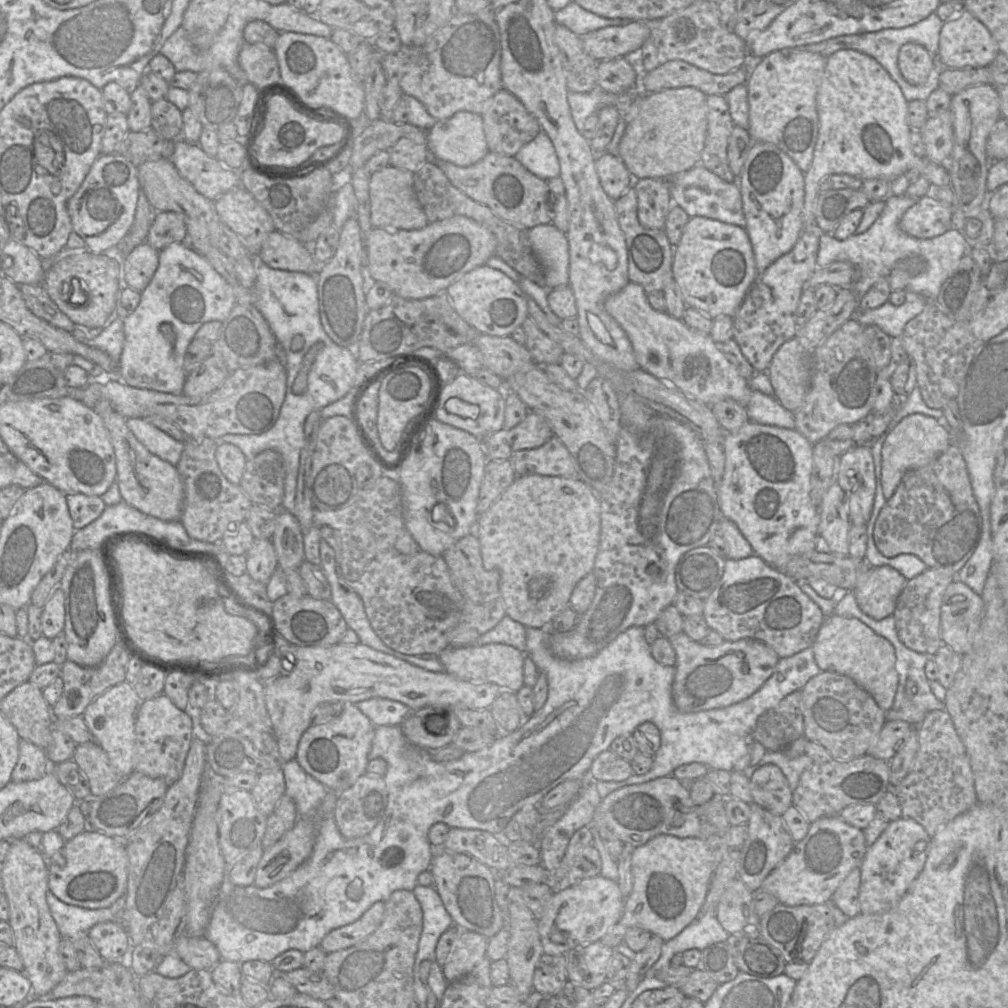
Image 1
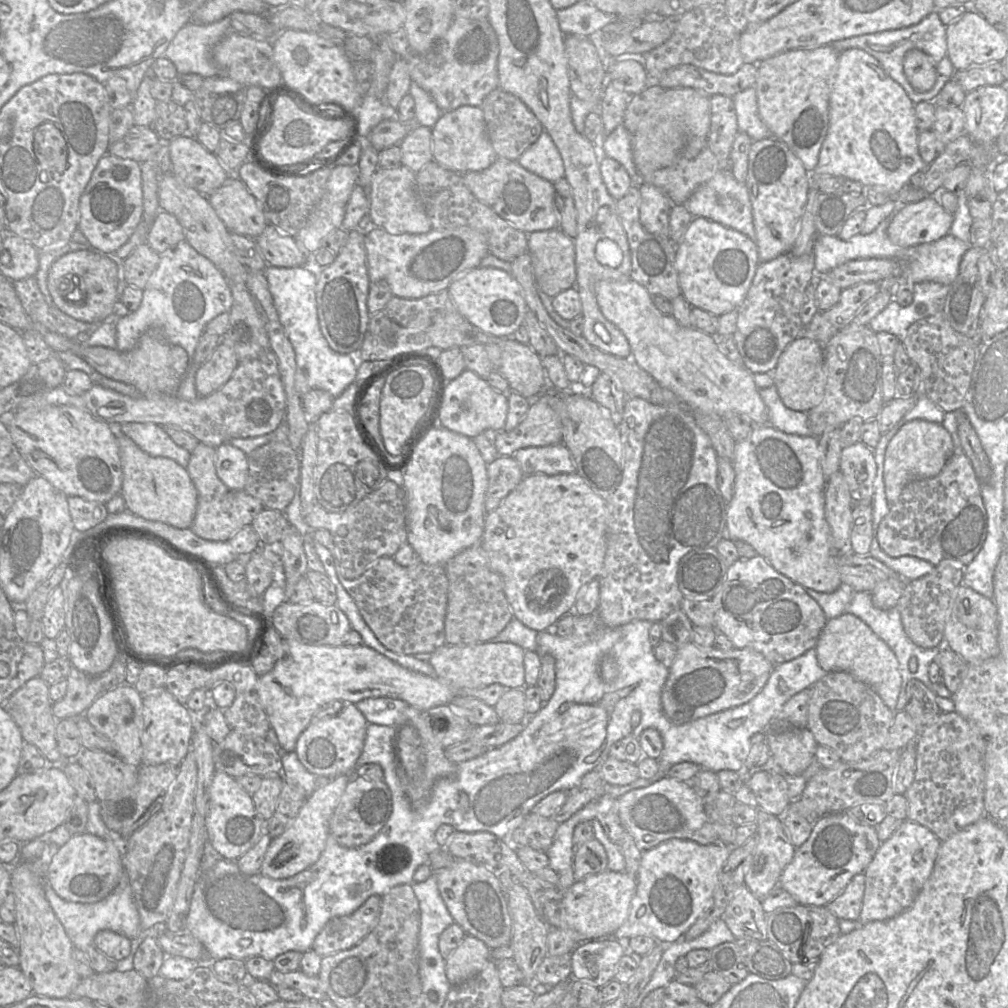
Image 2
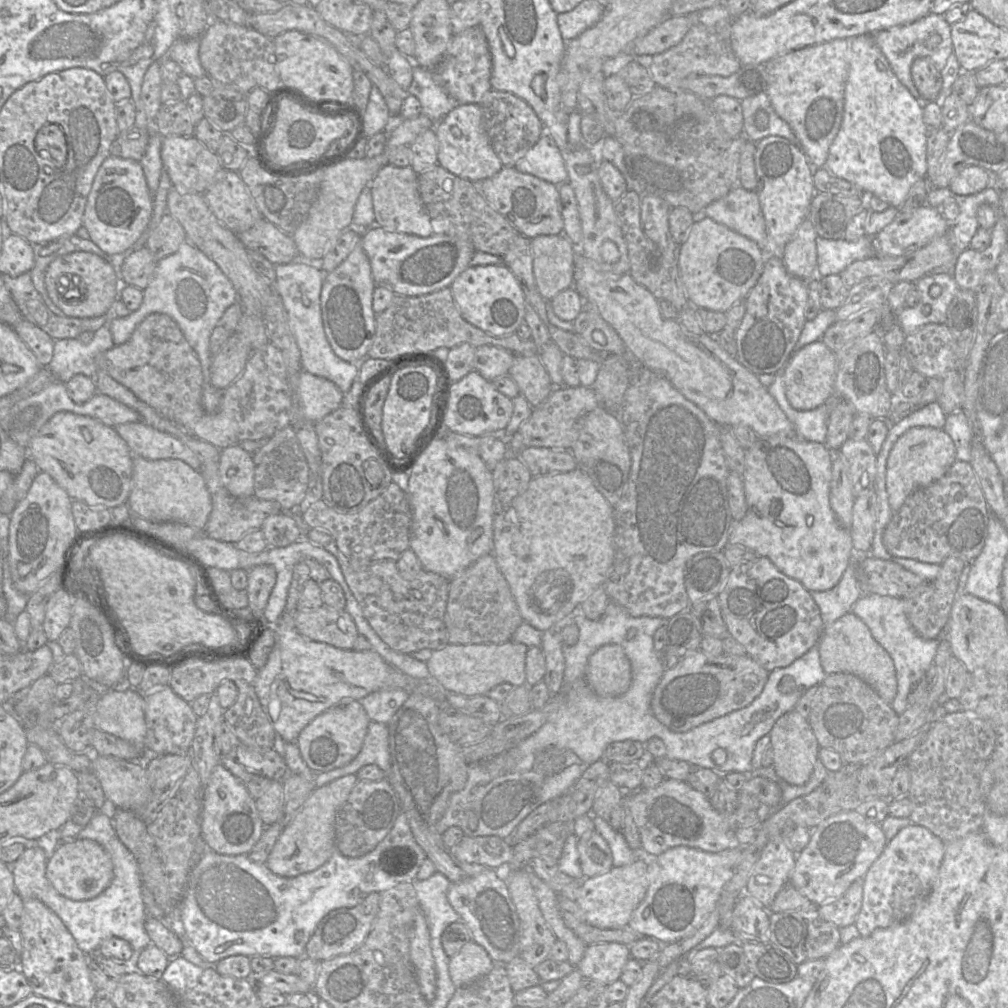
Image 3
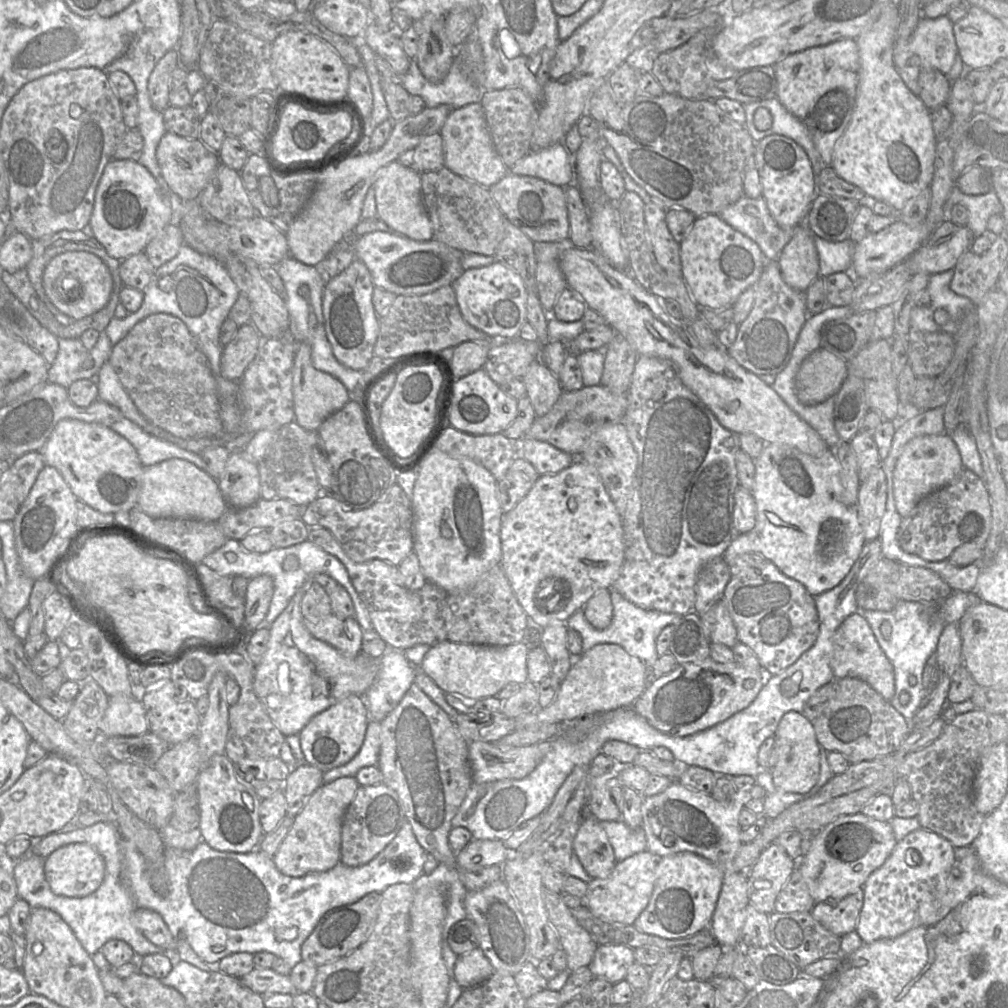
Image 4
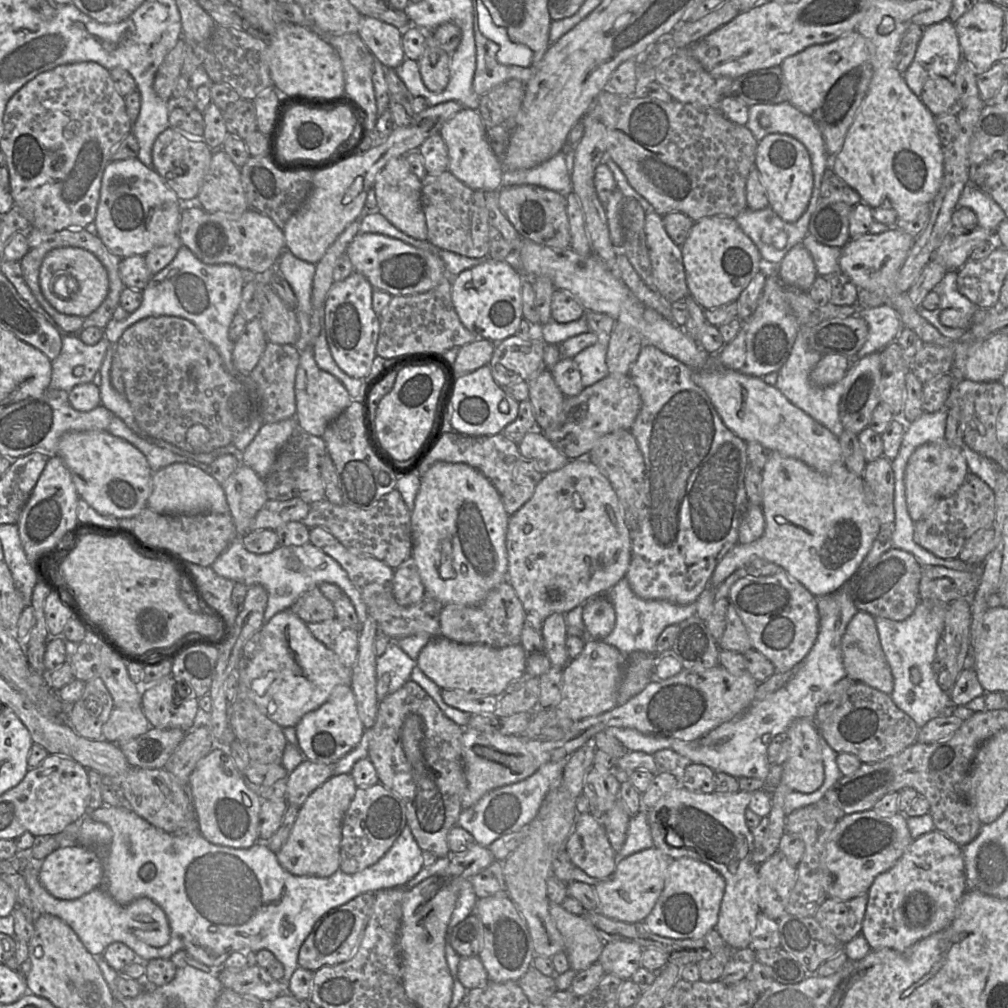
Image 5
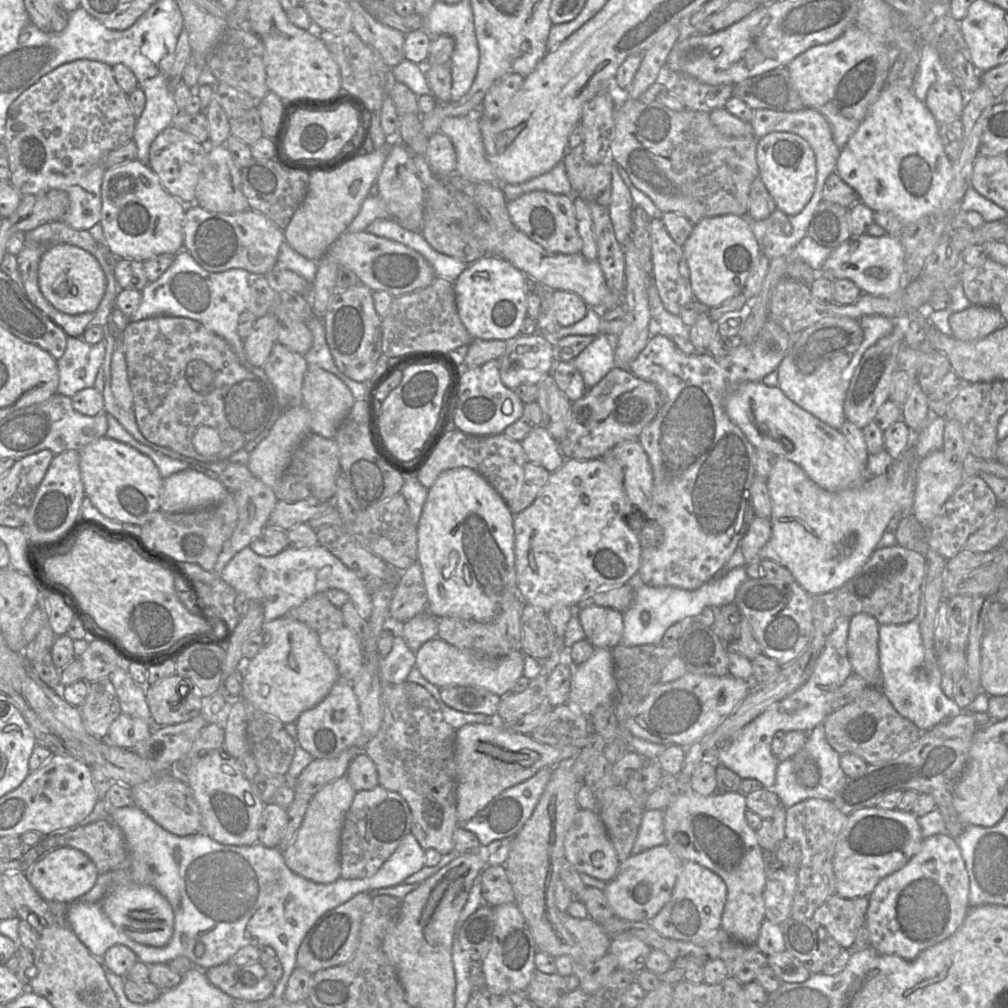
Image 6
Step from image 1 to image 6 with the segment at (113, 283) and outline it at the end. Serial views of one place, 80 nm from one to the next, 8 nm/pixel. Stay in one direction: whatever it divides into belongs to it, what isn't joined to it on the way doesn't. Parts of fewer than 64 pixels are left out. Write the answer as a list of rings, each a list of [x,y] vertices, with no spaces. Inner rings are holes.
[[[58,244],[46,251],[38,270],[39,287],[44,297],[67,314],[95,312],[106,291],[107,280],[98,260],[89,252],[70,244]]]

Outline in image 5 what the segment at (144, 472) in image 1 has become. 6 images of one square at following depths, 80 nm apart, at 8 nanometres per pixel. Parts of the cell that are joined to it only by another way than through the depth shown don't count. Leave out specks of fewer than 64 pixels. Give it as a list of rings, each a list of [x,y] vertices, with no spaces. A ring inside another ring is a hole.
[[[173,463],[153,472],[147,507],[159,514],[229,513],[222,485],[210,474],[185,463]]]

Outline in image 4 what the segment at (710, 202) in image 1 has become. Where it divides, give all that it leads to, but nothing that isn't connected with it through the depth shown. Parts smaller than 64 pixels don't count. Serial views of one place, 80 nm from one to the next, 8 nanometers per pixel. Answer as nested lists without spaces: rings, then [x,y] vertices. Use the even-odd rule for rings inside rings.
[[[743,195],[723,209],[718,216],[754,241],[767,261],[777,260],[793,235],[793,229],[782,229],[777,225],[762,196],[751,199]]]

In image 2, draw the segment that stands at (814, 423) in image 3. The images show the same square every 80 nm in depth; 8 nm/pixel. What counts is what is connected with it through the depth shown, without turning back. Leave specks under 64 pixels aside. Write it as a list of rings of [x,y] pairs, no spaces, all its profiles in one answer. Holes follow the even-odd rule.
[[[775,385],[759,389],[759,394],[766,406],[769,425],[786,434],[812,436],[807,413],[787,408],[780,399]]]

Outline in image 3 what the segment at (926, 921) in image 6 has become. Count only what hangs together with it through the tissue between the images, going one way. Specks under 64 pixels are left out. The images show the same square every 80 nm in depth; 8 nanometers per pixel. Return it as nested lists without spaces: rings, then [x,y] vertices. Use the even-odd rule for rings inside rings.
[[[912,823],[890,839],[880,856],[863,877],[862,906],[855,925],[860,936],[867,937],[878,928],[888,928],[911,917],[930,894],[944,858],[946,843],[927,828]]]

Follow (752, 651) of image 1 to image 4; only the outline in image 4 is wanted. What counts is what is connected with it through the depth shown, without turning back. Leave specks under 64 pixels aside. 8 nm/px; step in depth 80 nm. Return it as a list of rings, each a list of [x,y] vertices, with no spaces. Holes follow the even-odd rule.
[[[708,657],[700,662],[678,664],[668,674],[650,680],[632,707],[660,732],[671,737],[686,737],[709,729],[747,708],[756,699],[766,681],[767,675],[763,670],[747,669],[737,662],[718,663]]]

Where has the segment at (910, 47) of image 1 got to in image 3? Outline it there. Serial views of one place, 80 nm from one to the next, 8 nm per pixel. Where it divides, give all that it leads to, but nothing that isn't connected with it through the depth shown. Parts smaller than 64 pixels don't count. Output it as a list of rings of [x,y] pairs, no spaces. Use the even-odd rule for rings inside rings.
[[[916,58],[911,65],[911,77],[924,102],[938,98],[942,77],[929,58]]]

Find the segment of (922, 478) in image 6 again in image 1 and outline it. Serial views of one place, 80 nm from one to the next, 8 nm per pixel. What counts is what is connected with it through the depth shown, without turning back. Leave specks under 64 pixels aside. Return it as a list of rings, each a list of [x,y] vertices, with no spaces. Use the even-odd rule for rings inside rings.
[[[920,413],[904,417],[889,433],[881,451],[881,486],[884,498],[890,499],[904,474],[911,469],[928,465],[941,455],[950,445],[951,432],[944,421]]]

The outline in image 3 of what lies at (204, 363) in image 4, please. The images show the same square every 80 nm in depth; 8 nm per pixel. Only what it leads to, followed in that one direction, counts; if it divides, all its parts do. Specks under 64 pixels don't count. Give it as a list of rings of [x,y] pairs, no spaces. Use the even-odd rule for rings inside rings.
[[[152,313],[134,330],[129,340],[95,357],[98,370],[108,373],[158,414],[178,424],[191,423],[206,414],[202,407],[203,373],[200,361],[178,324],[168,315]]]

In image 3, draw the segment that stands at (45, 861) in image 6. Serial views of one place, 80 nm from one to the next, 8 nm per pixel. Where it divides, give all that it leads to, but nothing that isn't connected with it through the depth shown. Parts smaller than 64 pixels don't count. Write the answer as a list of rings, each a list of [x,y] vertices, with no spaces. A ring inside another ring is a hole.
[[[89,839],[62,840],[47,861],[46,876],[64,897],[75,901],[100,895],[111,884],[114,868],[111,857],[97,842]]]

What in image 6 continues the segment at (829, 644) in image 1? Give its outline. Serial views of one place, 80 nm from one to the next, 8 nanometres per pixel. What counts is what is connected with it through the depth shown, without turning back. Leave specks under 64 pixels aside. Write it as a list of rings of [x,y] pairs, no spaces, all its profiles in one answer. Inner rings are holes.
[[[868,614],[851,617],[847,651],[854,674],[861,676],[873,688],[881,689],[879,666],[879,623]]]

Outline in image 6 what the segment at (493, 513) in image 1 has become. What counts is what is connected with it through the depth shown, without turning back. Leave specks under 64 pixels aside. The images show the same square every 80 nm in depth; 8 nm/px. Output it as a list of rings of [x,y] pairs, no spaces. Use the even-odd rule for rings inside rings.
[[[593,458],[588,460],[565,459],[560,468],[550,473],[547,483],[541,489],[538,496],[523,511],[514,515],[514,554],[517,592],[525,603],[528,603],[545,612],[556,605],[566,605],[575,609],[576,604],[585,596],[596,591],[621,586],[638,572],[642,545],[627,524],[629,513],[629,500],[621,481],[612,468],[602,459]]]

